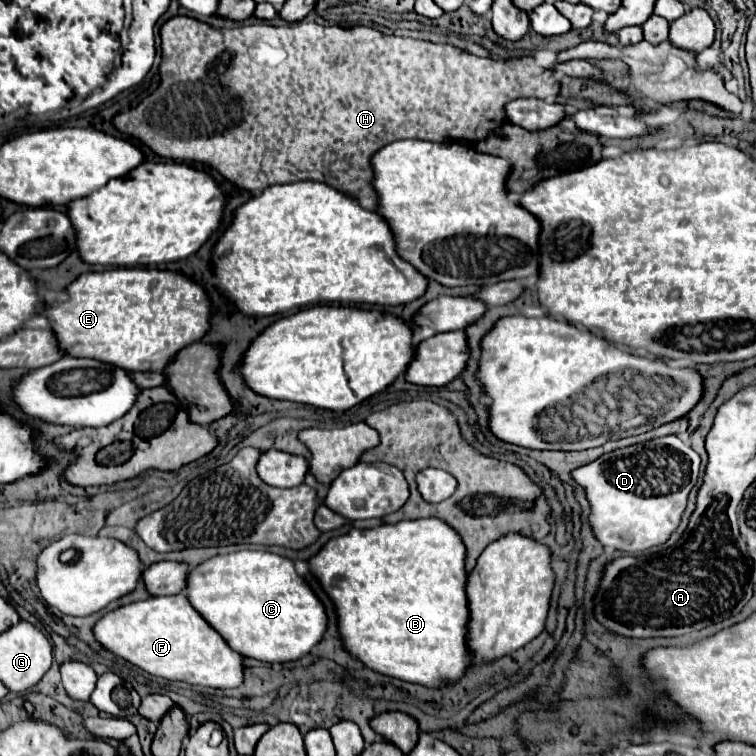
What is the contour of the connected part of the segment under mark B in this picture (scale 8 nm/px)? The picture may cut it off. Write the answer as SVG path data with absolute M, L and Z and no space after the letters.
M420 518L368 530L352 528L342 536L330 538L308 564L312 576L336 608L338 634L346 652L378 674L436 688L438 680L462 678L472 662L470 650L466 648L468 606L464 558L466 548L450 526L438 518Z

